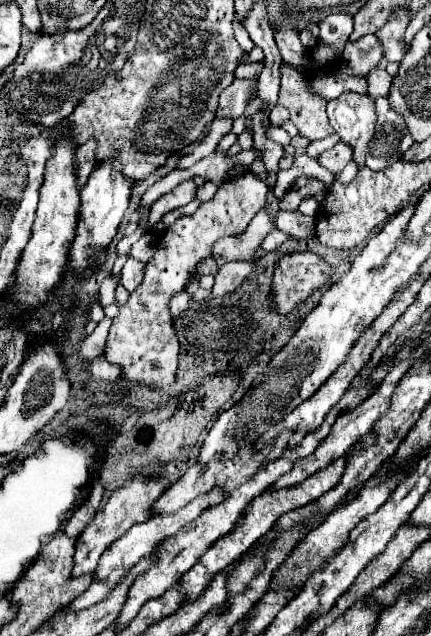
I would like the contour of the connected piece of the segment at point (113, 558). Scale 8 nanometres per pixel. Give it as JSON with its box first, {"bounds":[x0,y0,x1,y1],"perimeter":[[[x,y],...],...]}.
{"bounds":[69,486,225,610],"perimeter":[[[217,486],[217,488],[209,490],[207,494],[201,494],[201,496],[195,498],[195,500],[190,502],[187,508],[181,508],[179,512],[173,512],[173,514],[167,514],[167,516],[161,516],[161,514],[159,514],[159,516],[149,518],[147,522],[141,522],[141,524],[133,526],[133,530],[129,530],[129,534],[125,534],[125,536],[121,536],[117,542],[113,542],[113,546],[109,546],[109,550],[101,556],[99,566],[97,566],[97,570],[95,570],[95,578],[93,578],[91,588],[89,588],[85,594],[81,594],[81,596],[69,606],[69,610],[81,610],[81,608],[87,608],[87,606],[91,606],[91,604],[101,602],[101,600],[109,594],[109,590],[113,590],[113,586],[117,586],[117,582],[121,580],[121,576],[127,574],[127,570],[129,570],[131,566],[135,566],[145,554],[151,554],[151,550],[155,550],[153,546],[157,546],[161,540],[169,538],[169,534],[175,534],[175,532],[181,530],[185,524],[189,524],[189,522],[195,520],[203,510],[207,510],[207,508],[211,508],[211,506],[217,506],[221,500],[225,500],[225,490],[223,490],[221,486]]]}

